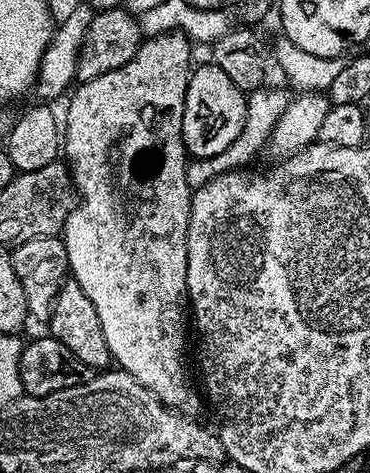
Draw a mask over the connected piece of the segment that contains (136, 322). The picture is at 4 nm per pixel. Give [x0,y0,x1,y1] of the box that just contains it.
[63,61,203,416]

